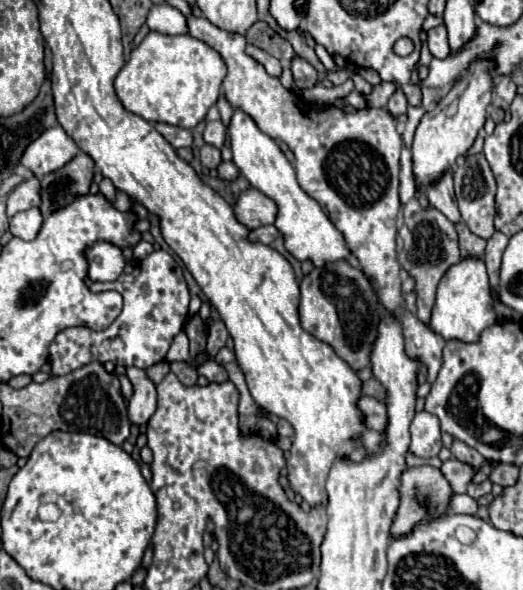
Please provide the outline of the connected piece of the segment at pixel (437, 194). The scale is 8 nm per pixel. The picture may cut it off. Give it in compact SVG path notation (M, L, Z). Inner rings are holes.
M444 175L440 179L440 183L434 183L432 187L426 189L428 191L428 199L430 205L436 207L438 211L442 211L450 221L460 223L460 211L454 199L454 185L452 185L452 175Z

